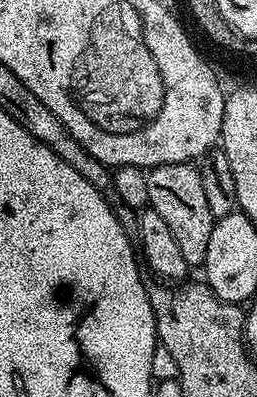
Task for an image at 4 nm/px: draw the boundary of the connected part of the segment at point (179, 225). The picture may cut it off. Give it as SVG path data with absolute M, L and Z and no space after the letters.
M182 161L172 165L157 165L147 173L149 205L165 219L173 240L178 244L181 255L189 267L202 266L205 251L209 251L209 235L217 220L209 211L205 200L205 187L201 187L201 175L194 164Z

